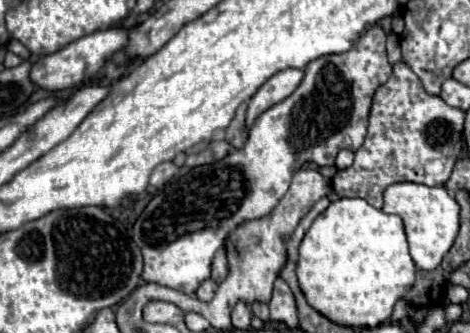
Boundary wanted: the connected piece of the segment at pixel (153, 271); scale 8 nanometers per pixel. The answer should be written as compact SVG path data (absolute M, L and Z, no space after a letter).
M379 26L369 28L369 30L359 38L359 42L353 46L353 50L349 50L349 52L345 52L345 54L329 54L329 56L323 56L323 58L313 60L313 62L305 68L305 78L303 78L303 82L299 84L299 88L297 88L289 98L285 98L283 102L271 106L269 110L265 110L265 112L255 120L255 124L253 124L251 130L249 130L247 144L245 144L241 150L233 150L229 156L225 156L225 158L219 160L219 162L213 162L213 164L207 164L207 166L199 166L199 168L191 168L191 170L185 172L183 176L179 176L179 178L175 178L173 182L169 182L169 184L167 184L167 186L145 206L145 210L141 212L141 216L137 218L137 222L133 224L133 242L141 248L143 264L145 264L143 274L141 274L143 280L145 280L145 282L155 282L155 284L161 284L161 286L167 286L167 288L173 288L173 290L183 290L185 294L193 294L193 292L199 288L199 284L201 284L203 280L211 278L211 262L213 262L213 256L215 256L217 248L225 244L227 236L229 236L239 224L243 224L243 222L247 222L247 220L257 220L257 218L269 216L271 210L277 206L277 202L285 196L285 192L287 192L287 188L289 188L289 182L291 182L291 176L295 174L295 170L299 170L299 168L301 168L303 164L307 164L307 162L315 162L317 166L333 166L333 164L335 164L335 156L337 156L339 150L347 148L347 150L355 152L355 150L361 148L361 144L363 144L363 140L365 140L365 134L367 134L367 118L369 118L371 98L373 98L375 90L377 90L381 84L387 82L389 74L391 74L391 64L387 62L387 52L385 52L385 32L383 32Z

